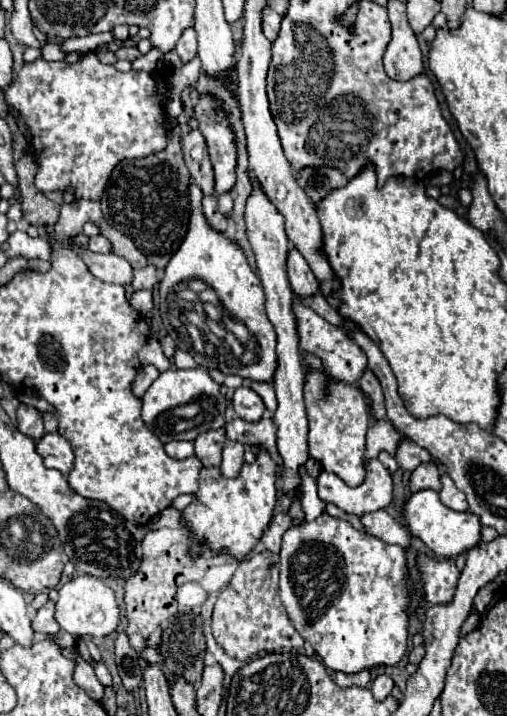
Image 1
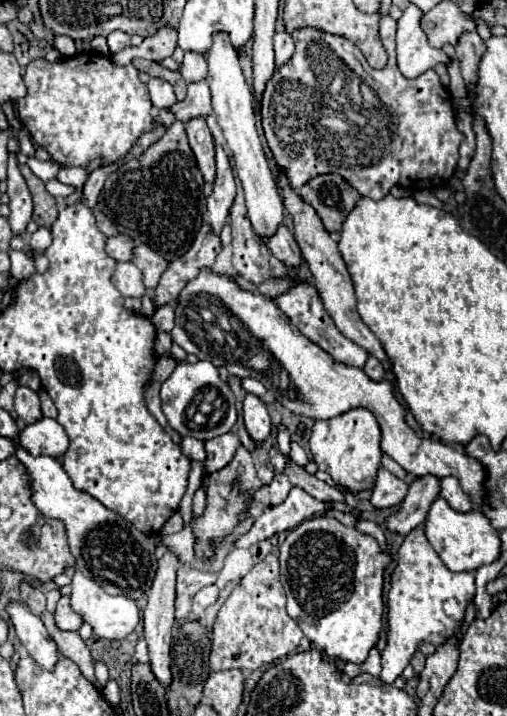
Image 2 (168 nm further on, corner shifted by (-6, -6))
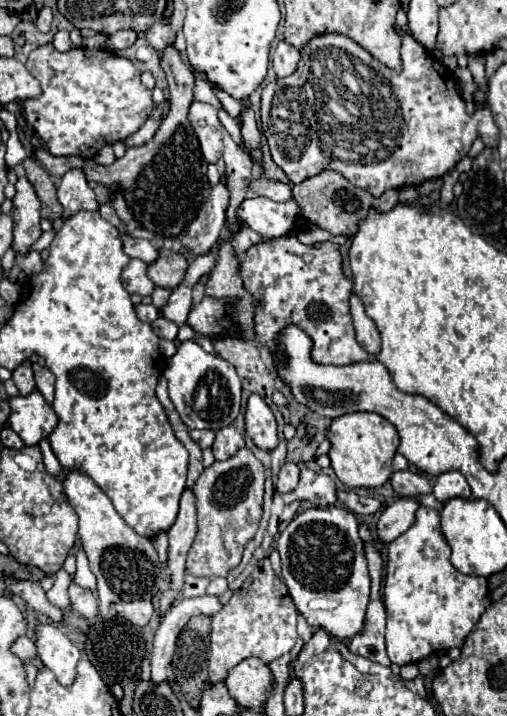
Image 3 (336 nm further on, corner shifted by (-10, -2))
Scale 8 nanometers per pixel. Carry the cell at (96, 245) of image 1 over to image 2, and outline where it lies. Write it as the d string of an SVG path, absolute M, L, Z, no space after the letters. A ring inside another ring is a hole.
M112 236L112 238L108 238L106 254L118 262L126 262L126 260L132 260L132 248L134 248L134 244L128 236Z

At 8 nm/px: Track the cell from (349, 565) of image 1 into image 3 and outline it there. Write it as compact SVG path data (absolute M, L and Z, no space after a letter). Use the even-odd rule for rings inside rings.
M308 508L284 528L278 538L278 552L282 556L282 578L288 592L312 628L322 628L338 640L350 640L364 630L366 606L370 602L370 576L364 556L364 544L358 536L358 520L346 508Z

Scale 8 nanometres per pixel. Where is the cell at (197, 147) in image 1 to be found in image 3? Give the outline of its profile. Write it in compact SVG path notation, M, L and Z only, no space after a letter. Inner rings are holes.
M194 100L190 106L188 118L200 140L200 148L206 162L216 164L222 156L222 124L218 120L216 108Z

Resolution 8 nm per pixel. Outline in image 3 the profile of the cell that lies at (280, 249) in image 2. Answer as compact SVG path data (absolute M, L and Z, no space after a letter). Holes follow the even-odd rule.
M264 196L244 200L244 204L238 208L238 216L264 238L286 236L290 230L300 228L306 222L294 200L272 202Z

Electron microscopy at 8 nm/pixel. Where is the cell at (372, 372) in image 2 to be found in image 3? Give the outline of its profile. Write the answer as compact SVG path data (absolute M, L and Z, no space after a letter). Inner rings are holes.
M356 294L350 296L350 314L354 318L354 328L356 328L358 342L374 358L376 354L380 354L380 334L376 330L376 324L366 316L364 304L360 304L360 298Z

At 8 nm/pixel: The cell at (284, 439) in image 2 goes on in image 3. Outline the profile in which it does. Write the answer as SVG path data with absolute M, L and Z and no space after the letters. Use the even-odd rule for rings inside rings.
M298 462L300 466L300 484L292 494L279 496L286 505L294 500L310 500L316 506L330 506L336 502L336 486L332 478L324 472L314 472L304 466L304 462Z

